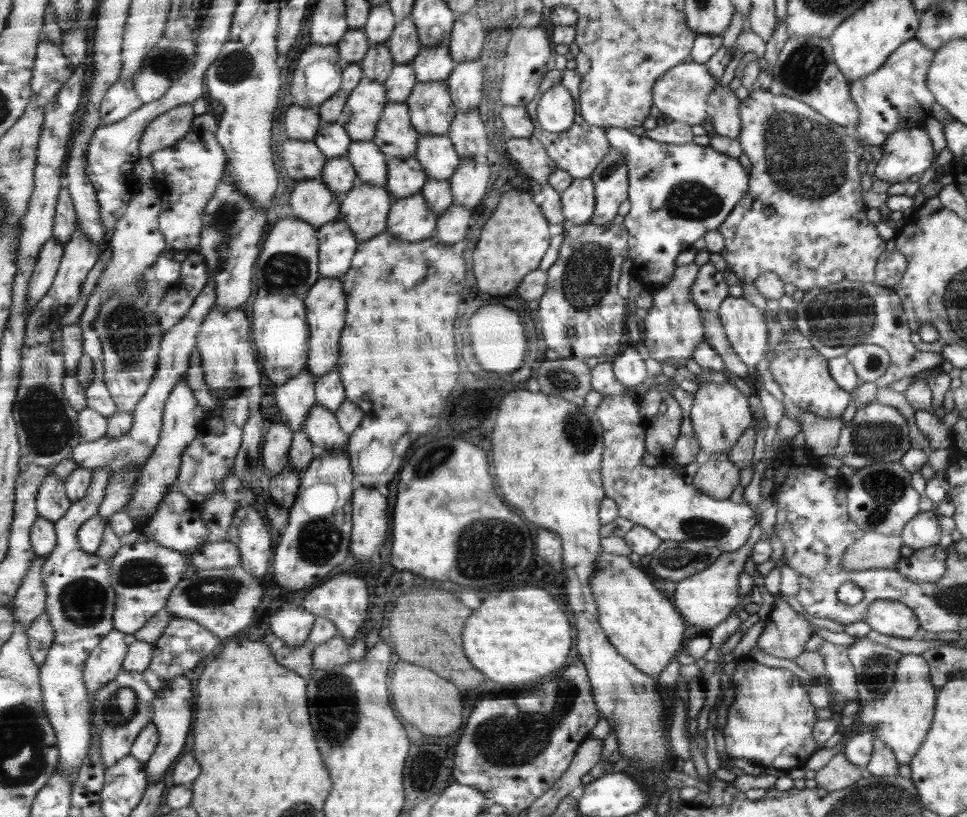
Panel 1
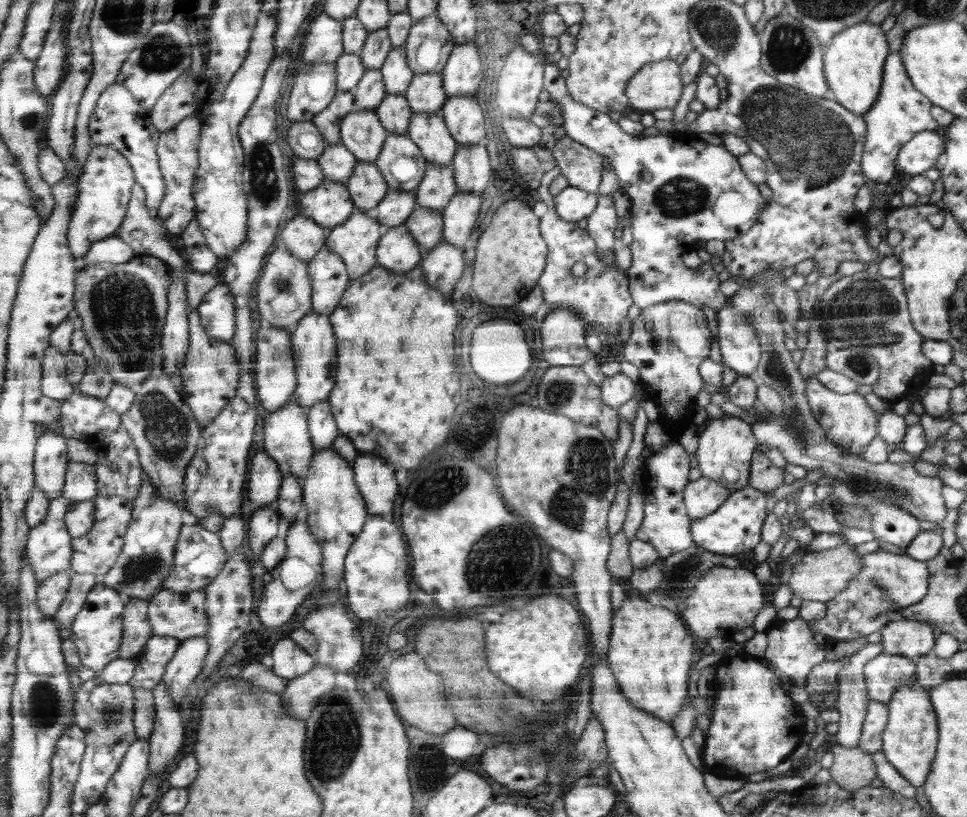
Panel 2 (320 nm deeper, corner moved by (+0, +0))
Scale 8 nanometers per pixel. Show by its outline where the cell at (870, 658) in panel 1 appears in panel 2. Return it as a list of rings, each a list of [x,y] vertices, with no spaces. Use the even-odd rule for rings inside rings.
[[[880,654],[862,669],[862,686],[868,690],[869,700],[891,702],[900,687],[917,683],[915,660],[900,655]]]

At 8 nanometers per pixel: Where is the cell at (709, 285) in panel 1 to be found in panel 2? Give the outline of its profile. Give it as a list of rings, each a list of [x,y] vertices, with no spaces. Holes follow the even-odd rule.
[[[548,63],[544,69],[543,85],[544,90],[550,93],[551,100],[557,102],[561,108],[565,135],[600,153],[610,163],[610,170],[616,174],[621,191],[630,199],[630,228],[634,237],[630,247],[632,262],[630,268],[623,272],[627,276],[628,290],[636,306],[643,309],[666,300],[684,300],[700,308],[709,306],[714,311],[722,308],[721,304],[726,302],[726,297],[720,291],[719,268],[707,261],[693,269],[684,264],[681,256],[694,248],[698,241],[732,241],[740,234],[748,232],[766,206],[758,185],[750,182],[737,156],[722,144],[714,146],[706,144],[706,141],[694,144],[672,142],[670,148],[672,136],[639,137],[637,131],[631,134],[624,132],[618,126],[616,116],[573,99],[560,72],[555,63]]]

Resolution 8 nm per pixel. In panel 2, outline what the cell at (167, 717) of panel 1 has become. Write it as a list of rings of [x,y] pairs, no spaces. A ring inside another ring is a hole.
[[[195,636],[181,640],[179,649],[168,664],[162,681],[166,684],[168,694],[172,702],[177,704],[178,710],[181,710],[182,700],[194,684],[196,676],[202,672],[208,650],[208,643],[204,637]]]

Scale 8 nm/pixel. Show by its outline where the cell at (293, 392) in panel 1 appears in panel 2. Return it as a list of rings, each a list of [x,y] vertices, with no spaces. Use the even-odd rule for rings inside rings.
[[[295,397],[289,398],[286,406],[281,406],[276,412],[266,415],[264,423],[264,451],[267,456],[276,461],[282,477],[295,474],[304,479],[311,460],[315,457],[314,443],[311,441],[311,431],[308,426],[307,406],[298,406]]]

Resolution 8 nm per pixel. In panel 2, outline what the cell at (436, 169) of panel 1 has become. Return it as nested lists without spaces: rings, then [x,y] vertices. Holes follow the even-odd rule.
[[[428,164],[423,181],[415,191],[418,208],[442,212],[458,192],[450,164]]]

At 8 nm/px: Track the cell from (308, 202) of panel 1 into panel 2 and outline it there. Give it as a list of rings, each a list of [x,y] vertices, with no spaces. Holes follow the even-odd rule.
[[[298,214],[282,225],[277,242],[300,261],[309,263],[326,246],[326,233],[320,224]]]

